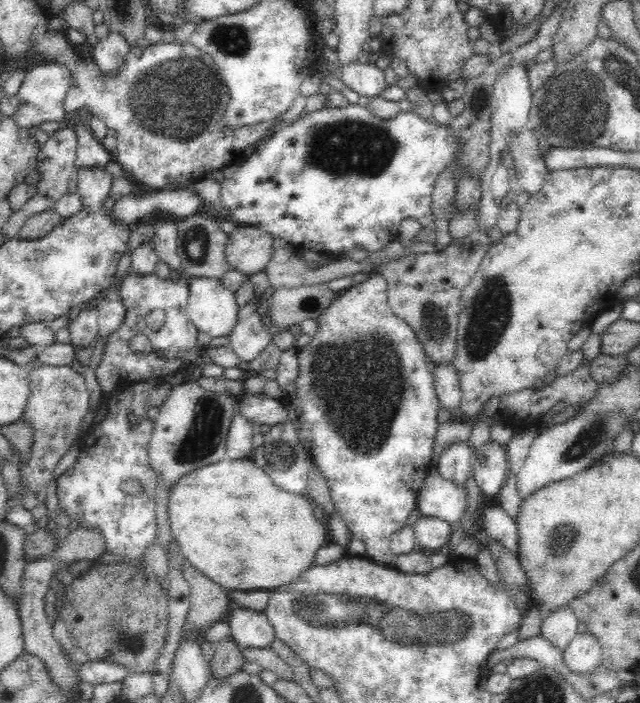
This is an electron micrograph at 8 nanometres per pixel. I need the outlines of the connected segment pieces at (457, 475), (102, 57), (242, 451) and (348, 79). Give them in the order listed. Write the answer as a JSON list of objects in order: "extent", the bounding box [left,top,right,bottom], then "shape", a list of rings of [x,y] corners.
[{"extent":[435,440,473,488],"shape":[[[468,440],[454,442],[442,452],[435,467],[442,478],[452,481],[460,488],[465,488],[468,474],[473,468],[472,459],[473,453],[470,451]]]},{"extent":[88,31,130,73],"shape":[[[110,31],[106,37],[97,40],[97,43],[88,49],[96,65],[102,73],[115,73],[121,67],[130,50],[126,37],[118,32]]]},{"extent":[226,411,254,460],"shape":[[[234,411],[234,418],[226,437],[226,458],[230,460],[250,458],[253,452],[252,436],[254,436],[252,422],[249,422],[240,411]]]},{"extent":[340,61,386,97],"shape":[[[358,61],[341,66],[340,78],[360,96],[373,97],[386,87],[384,71],[375,64]]]}]

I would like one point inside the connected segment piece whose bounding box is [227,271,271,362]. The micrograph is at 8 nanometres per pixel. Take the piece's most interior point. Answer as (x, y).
(250, 336)

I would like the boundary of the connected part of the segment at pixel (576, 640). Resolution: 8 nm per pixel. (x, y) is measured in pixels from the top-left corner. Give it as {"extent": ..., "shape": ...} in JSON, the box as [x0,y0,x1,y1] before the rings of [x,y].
{"extent":[563,632,603,676],"shape":[[[590,632],[577,633],[563,651],[564,663],[573,673],[590,676],[603,663],[603,655],[598,640]]]}

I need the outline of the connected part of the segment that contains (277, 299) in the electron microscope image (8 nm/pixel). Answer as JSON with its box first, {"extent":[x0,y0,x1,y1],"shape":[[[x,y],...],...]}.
{"extent":[268,284,338,330],"shape":[[[328,284],[316,286],[296,286],[296,288],[276,288],[268,306],[270,323],[276,323],[280,330],[303,320],[316,320],[325,308],[336,298],[338,292],[328,288]]]}

